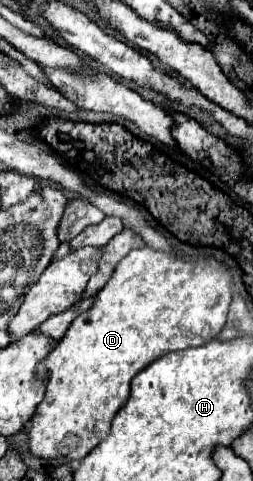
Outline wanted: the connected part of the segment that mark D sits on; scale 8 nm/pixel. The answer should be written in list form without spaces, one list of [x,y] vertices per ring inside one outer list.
[[[151,247],[131,251],[115,269],[105,287],[95,295],[93,305],[73,319],[65,337],[53,347],[53,351],[37,365],[37,375],[49,375],[45,385],[45,399],[37,405],[29,425],[29,451],[39,459],[59,457],[57,447],[69,435],[79,437],[73,459],[83,459],[93,447],[97,447],[111,429],[115,413],[125,405],[129,397],[131,379],[151,365],[155,359],[171,353],[199,347],[219,335],[227,321],[231,303],[233,279],[227,267],[215,259],[195,261],[181,259],[169,253],[155,251]]]

